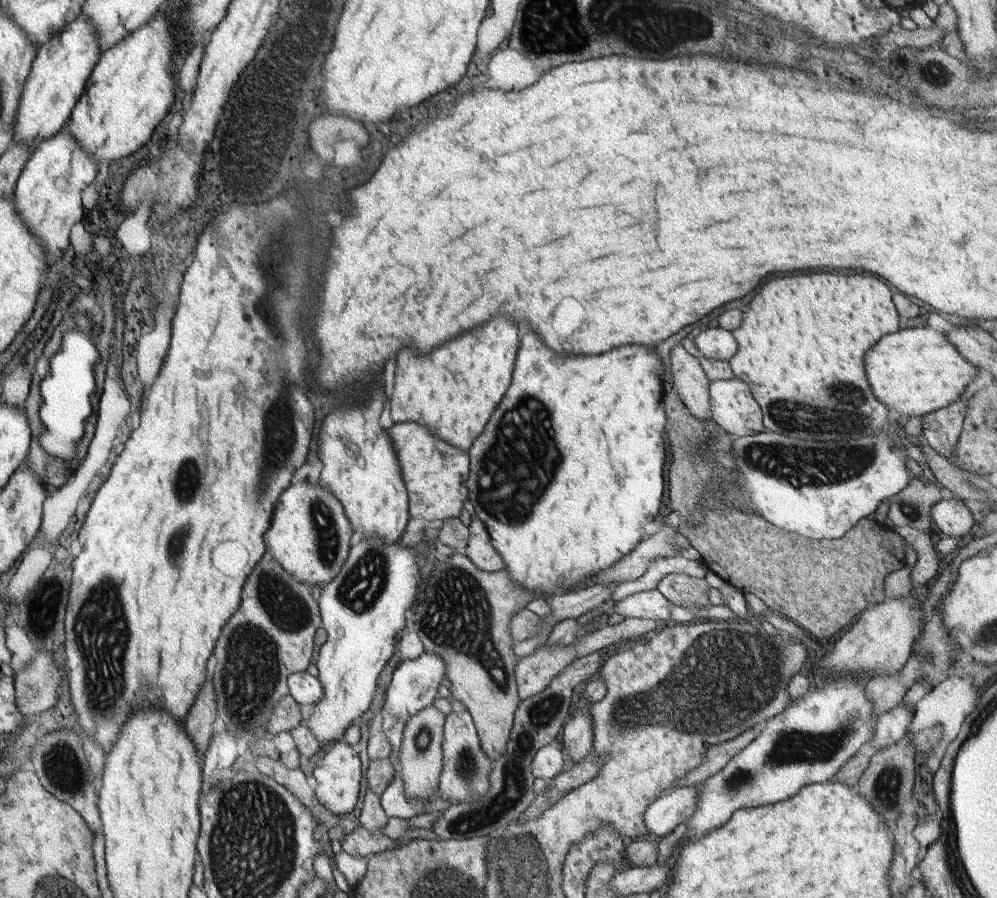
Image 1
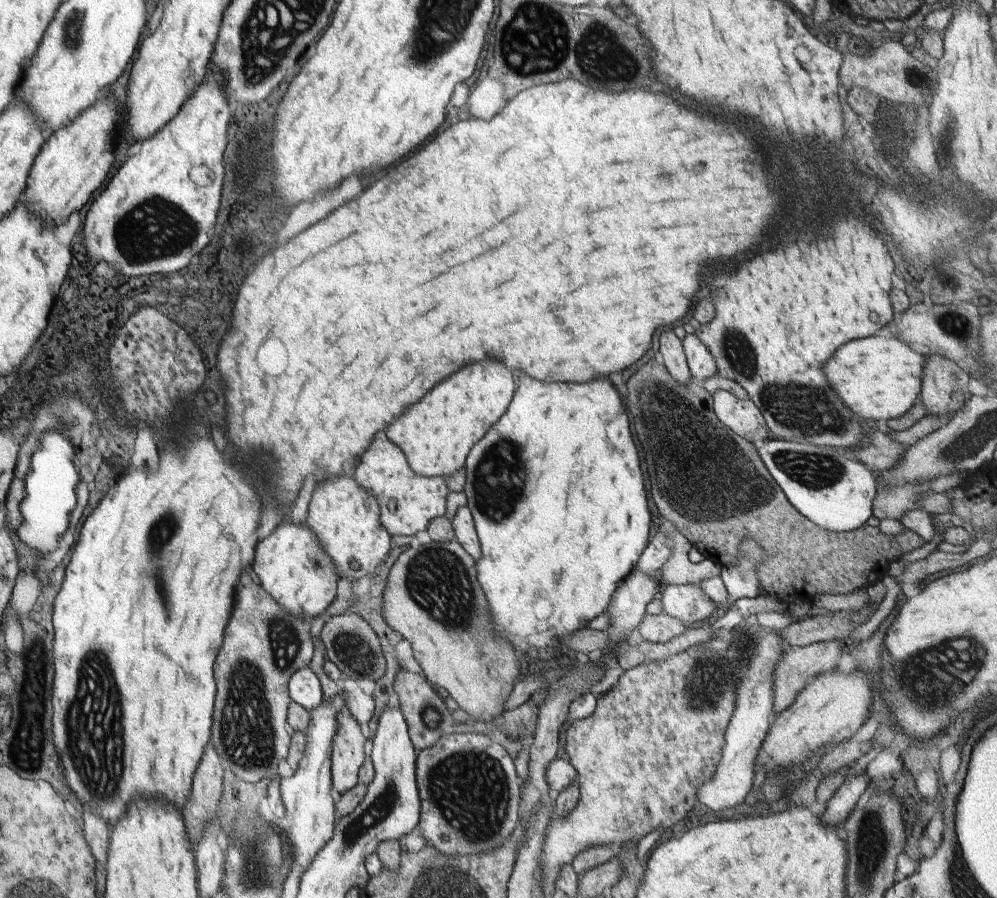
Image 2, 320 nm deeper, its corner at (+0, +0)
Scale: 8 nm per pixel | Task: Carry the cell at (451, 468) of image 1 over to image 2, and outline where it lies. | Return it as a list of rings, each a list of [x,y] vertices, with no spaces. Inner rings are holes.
[[[375,438],[358,458],[352,474],[354,480],[373,497],[380,507],[380,524],[392,536],[412,536],[419,530],[427,530],[428,523],[436,517],[444,517],[446,497],[450,493],[444,477],[417,475],[408,464],[404,452],[390,442]]]

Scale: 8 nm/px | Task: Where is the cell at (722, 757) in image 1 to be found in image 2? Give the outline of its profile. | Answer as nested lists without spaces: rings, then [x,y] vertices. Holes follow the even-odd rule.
[[[838,638],[832,641],[820,641],[805,647],[786,647],[785,652],[778,656],[780,660],[778,660],[773,672],[774,717],[787,709],[796,700],[798,692],[817,675],[836,670],[842,654]]]

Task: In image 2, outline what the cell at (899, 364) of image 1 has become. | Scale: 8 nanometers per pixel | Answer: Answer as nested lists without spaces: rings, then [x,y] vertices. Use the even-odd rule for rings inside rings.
[[[887,332],[852,339],[840,346],[824,364],[824,374],[838,394],[838,398],[862,420],[890,420],[904,416],[921,396],[923,370],[926,356],[916,353],[906,343]]]

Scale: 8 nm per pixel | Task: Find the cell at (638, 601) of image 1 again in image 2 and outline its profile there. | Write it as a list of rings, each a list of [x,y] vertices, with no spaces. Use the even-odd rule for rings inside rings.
[[[666,585],[661,590],[663,614],[680,619],[684,624],[707,620],[716,603],[700,585]]]

